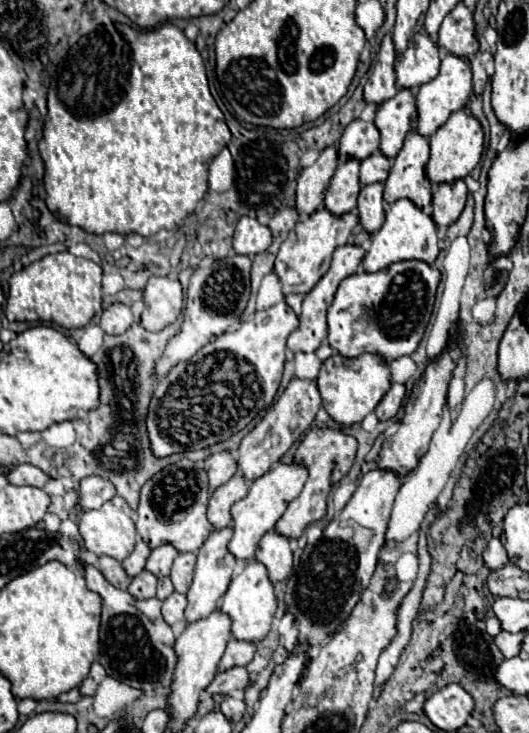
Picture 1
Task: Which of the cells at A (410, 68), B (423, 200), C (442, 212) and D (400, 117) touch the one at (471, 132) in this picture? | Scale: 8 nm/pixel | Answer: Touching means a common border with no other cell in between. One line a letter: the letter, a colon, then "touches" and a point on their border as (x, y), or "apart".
A: apart
B: touches (427, 161)
C: touches (448, 181)
D: apart

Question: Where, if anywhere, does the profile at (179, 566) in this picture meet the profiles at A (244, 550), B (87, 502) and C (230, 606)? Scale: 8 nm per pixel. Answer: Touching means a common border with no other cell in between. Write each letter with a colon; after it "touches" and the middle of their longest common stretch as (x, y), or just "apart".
A: apart
B: apart
C: apart

